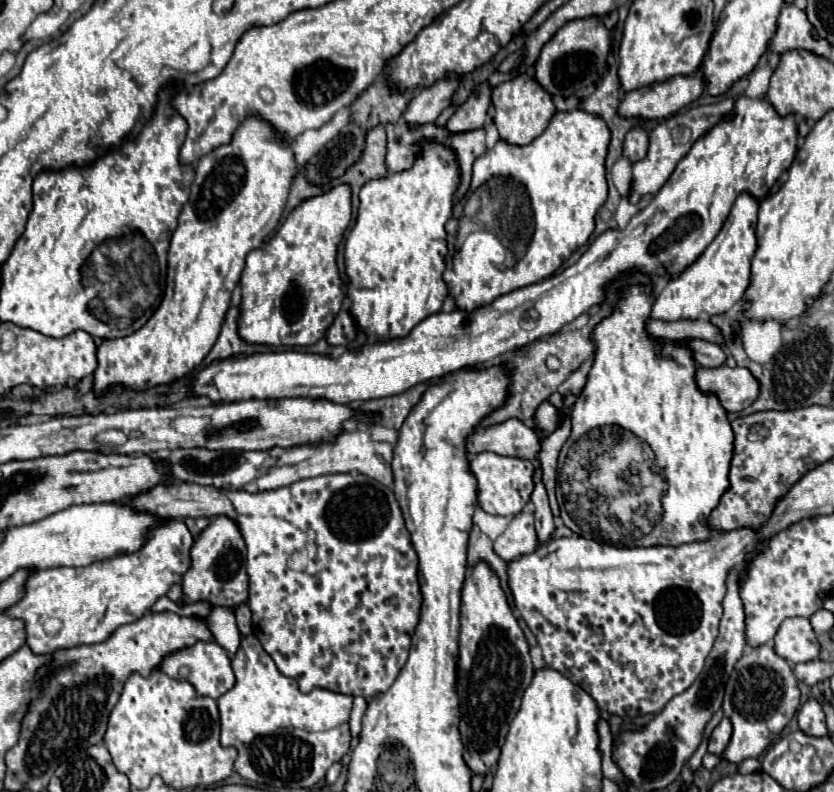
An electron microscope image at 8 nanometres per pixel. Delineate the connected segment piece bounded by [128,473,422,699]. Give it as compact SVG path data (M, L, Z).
M334 473L334 475L322 475L322 477L312 477L312 479L302 479L286 487L270 489L270 491L260 491L260 493L248 493L248 491L228 491L228 489L216 489L216 487L202 487L196 483L178 483L178 485L158 485L150 493L142 493L138 497L128 499L128 503L136 509L150 511L154 515L166 517L166 519L186 519L186 517L216 517L216 515L226 515L230 517L238 527L244 537L246 549L248 549L248 581L250 581L250 597L248 605L252 609L252 633L258 637L262 643L264 651L272 657L276 663L278 671L286 677L292 677L298 681L302 693L310 693L312 689L328 689L334 693L350 695L350 697L374 697L378 693L384 693L394 679L398 677L402 665L408 659L412 635L416 631L416 625L420 621L420 607L422 607L422 591L418 583L418 555L412 547L410 533L404 525L402 511L398 507L398 501L390 489L386 489L378 481L370 481L370 477L360 475L360 473Z

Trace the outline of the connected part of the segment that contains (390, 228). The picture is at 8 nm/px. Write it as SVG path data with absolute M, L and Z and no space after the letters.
M426 145L422 157L416 159L410 171L388 173L378 181L370 181L360 191L360 207L358 219L346 237L346 275L348 287L346 297L350 299L350 315L358 329L362 329L368 337L378 337L380 343L406 337L414 325L422 319L440 313L444 299L448 297L448 289L442 281L444 271L444 255L446 255L446 221L452 215L452 195L458 187L458 163L452 151L442 145Z

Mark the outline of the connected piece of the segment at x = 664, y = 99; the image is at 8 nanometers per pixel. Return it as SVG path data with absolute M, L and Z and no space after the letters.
M700 75L674 77L674 81L666 81L666 85L650 85L626 93L618 105L618 115L622 119L664 119L696 101L702 91L704 81Z

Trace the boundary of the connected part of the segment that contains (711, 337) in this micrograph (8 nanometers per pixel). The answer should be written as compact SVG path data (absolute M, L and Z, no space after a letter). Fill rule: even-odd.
M698 317L698 321L674 321L674 323L664 323L664 321L646 321L646 333L652 337L668 337L668 339L704 339L704 341L714 341L722 343L722 337L718 329L710 323L708 317Z

